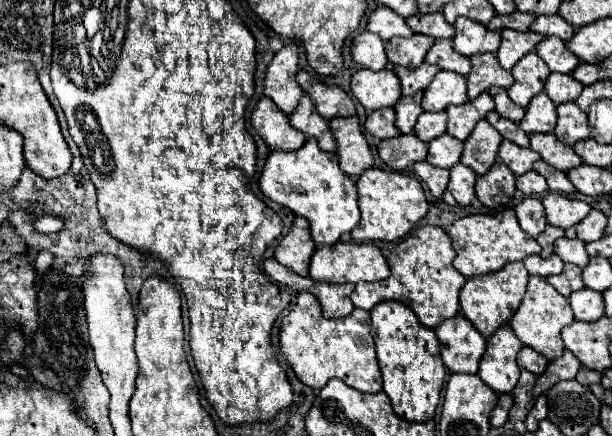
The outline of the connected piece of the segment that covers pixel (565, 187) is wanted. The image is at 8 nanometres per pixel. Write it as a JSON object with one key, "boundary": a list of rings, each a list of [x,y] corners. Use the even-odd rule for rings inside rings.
{"boundary":[[[537,160],[537,162],[533,164],[533,170],[539,172],[541,176],[545,176],[549,190],[553,190],[553,192],[561,192],[561,194],[573,194],[573,192],[575,192],[573,184],[571,184],[569,178],[565,176],[565,172],[555,170],[553,166],[545,164],[543,160]]]}

